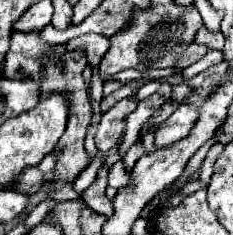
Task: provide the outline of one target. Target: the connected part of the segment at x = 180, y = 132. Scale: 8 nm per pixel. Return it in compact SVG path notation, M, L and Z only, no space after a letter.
M181 103L179 109L167 119L161 123L161 127L157 129L157 149L161 147L167 147L167 145L173 145L175 141L183 139L185 135L189 135L195 119L197 119L199 111L195 105L191 103Z

